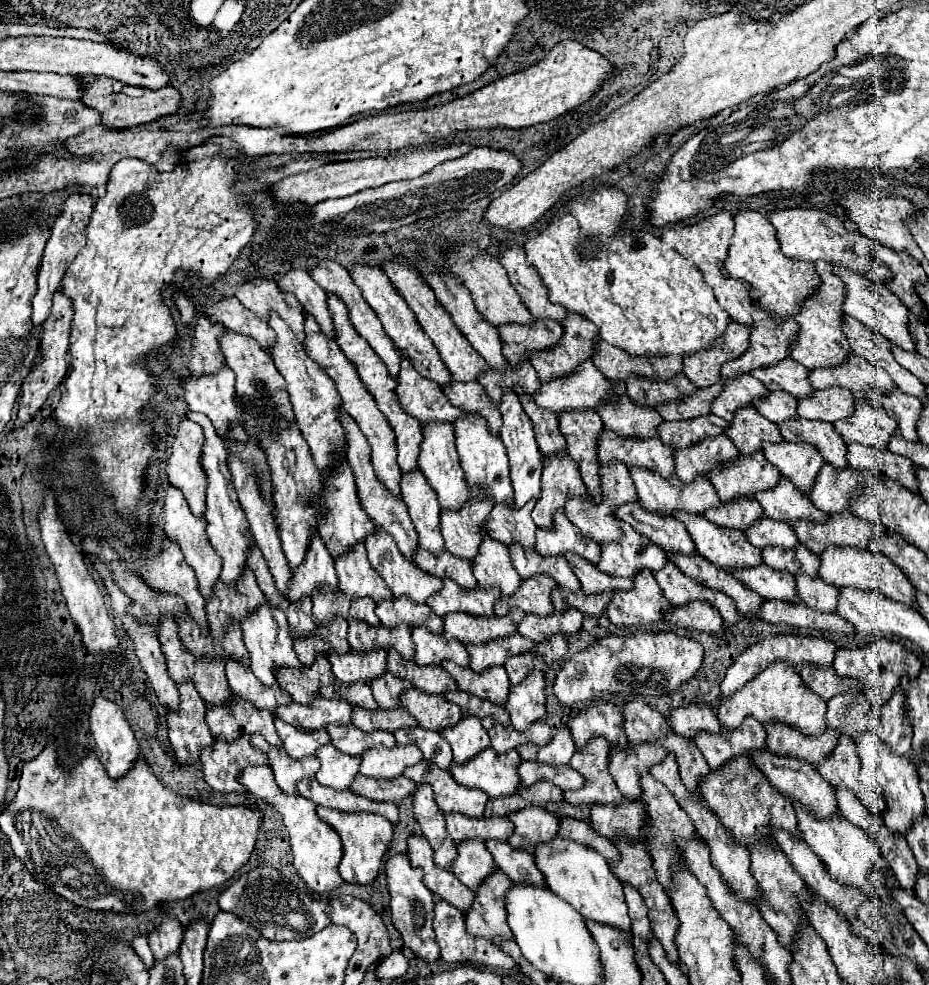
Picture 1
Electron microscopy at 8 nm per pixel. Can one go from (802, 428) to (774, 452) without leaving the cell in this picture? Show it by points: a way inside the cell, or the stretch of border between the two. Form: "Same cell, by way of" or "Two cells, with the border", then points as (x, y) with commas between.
Two cells, with the border (784, 440), (792, 441), (795, 443), (810, 443), (811, 445), (814, 445), (815, 447), (817, 447), (817, 449), (819, 449), (822, 458), (826, 462)

